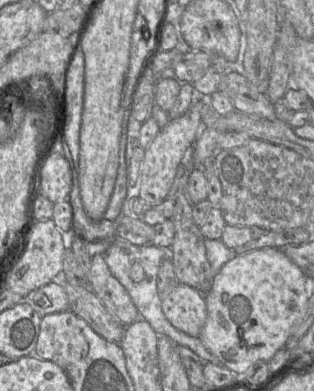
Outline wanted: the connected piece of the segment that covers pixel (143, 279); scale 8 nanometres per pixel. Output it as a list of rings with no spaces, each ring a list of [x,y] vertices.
[[[115,237],[110,242],[104,254],[112,275],[128,292],[139,312],[140,318],[147,321],[158,335],[166,335],[177,345],[188,347],[203,361],[220,364],[218,358],[205,347],[199,337],[192,337],[178,330],[165,317],[157,291],[157,273],[162,260],[166,257],[169,257],[169,249],[163,249],[153,244],[134,245],[118,237]]]

